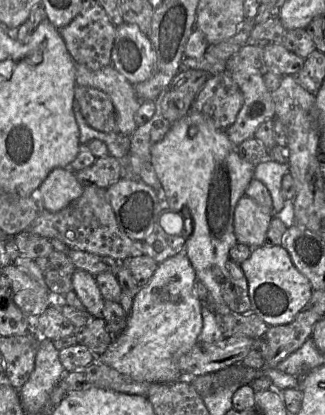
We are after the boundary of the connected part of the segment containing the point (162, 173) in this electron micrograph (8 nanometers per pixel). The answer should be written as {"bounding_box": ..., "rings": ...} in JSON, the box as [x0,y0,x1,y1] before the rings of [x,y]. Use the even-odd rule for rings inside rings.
{"bounding_box":[151,108,254,320],"rings":[[[192,108],[175,123],[162,140],[151,149],[151,164],[167,196],[171,211],[192,220],[193,231],[186,239],[184,251],[188,256],[197,278],[206,286],[212,299],[212,312],[221,320],[231,312],[224,299],[225,283],[228,280],[227,262],[229,251],[236,244],[234,211],[254,178],[254,164],[242,159],[224,129],[216,127],[211,120]]]}

